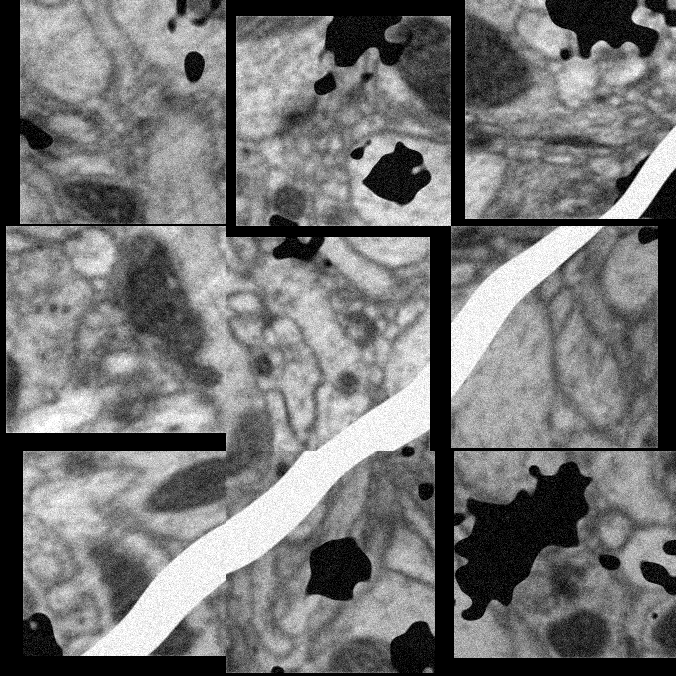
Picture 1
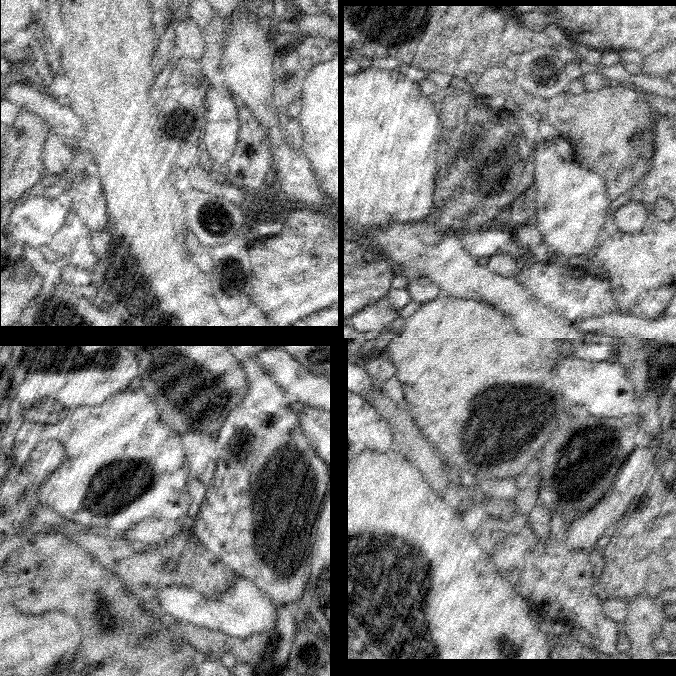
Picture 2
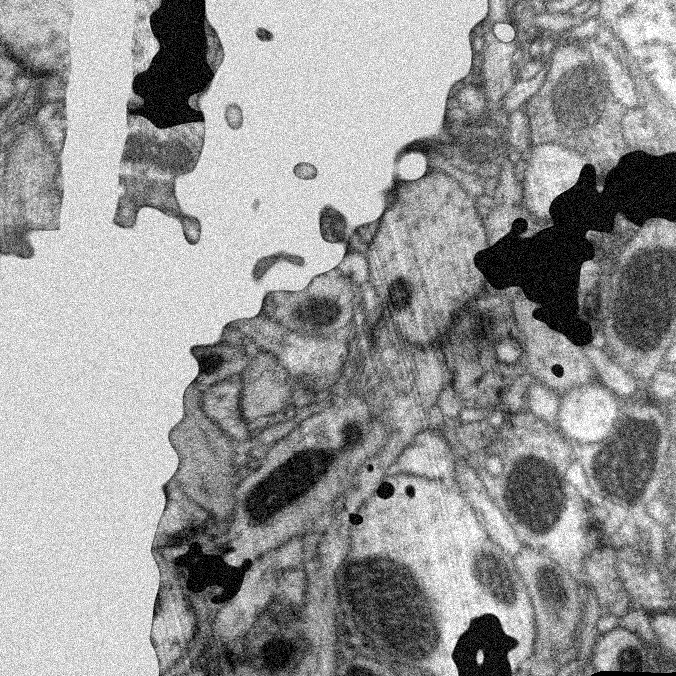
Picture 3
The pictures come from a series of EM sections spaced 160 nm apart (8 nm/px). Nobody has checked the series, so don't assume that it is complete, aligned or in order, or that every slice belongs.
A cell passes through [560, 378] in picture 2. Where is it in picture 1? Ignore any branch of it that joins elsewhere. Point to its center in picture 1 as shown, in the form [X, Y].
[659, 558]

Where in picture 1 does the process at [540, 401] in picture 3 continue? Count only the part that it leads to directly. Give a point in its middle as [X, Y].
[613, 529]

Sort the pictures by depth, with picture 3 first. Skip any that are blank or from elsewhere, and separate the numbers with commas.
3, 1, 2

